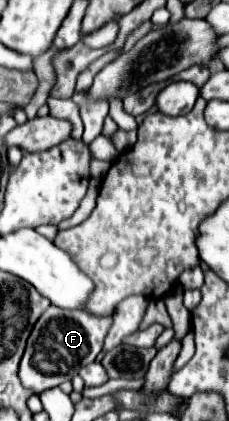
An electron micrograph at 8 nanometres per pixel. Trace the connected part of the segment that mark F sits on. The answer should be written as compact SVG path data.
M50 306L36 322L26 352L20 362L20 380L24 386L34 390L36 394L60 386L70 380L70 376L84 364L96 360L102 350L102 342L112 326L112 318L108 316L90 316L82 310L60 310L58 306Z

